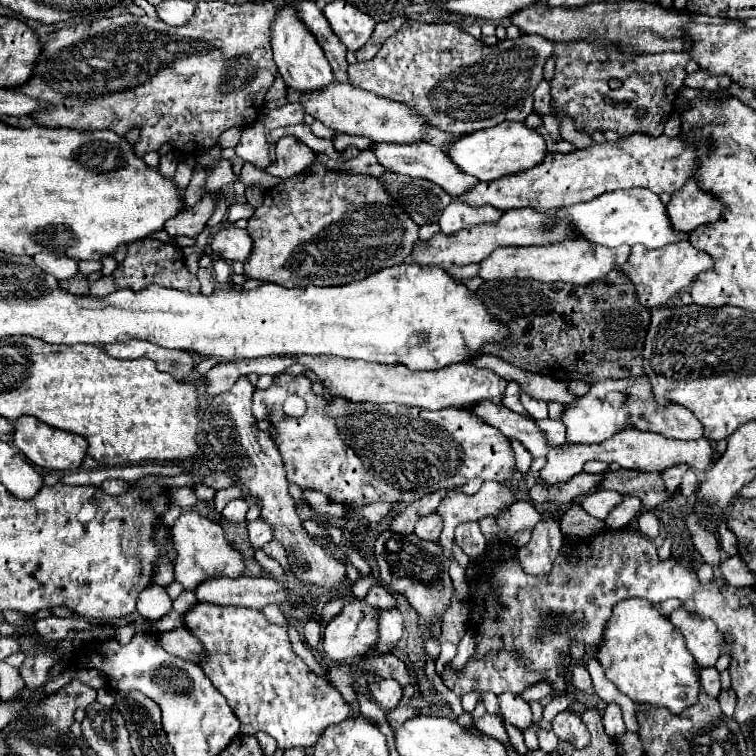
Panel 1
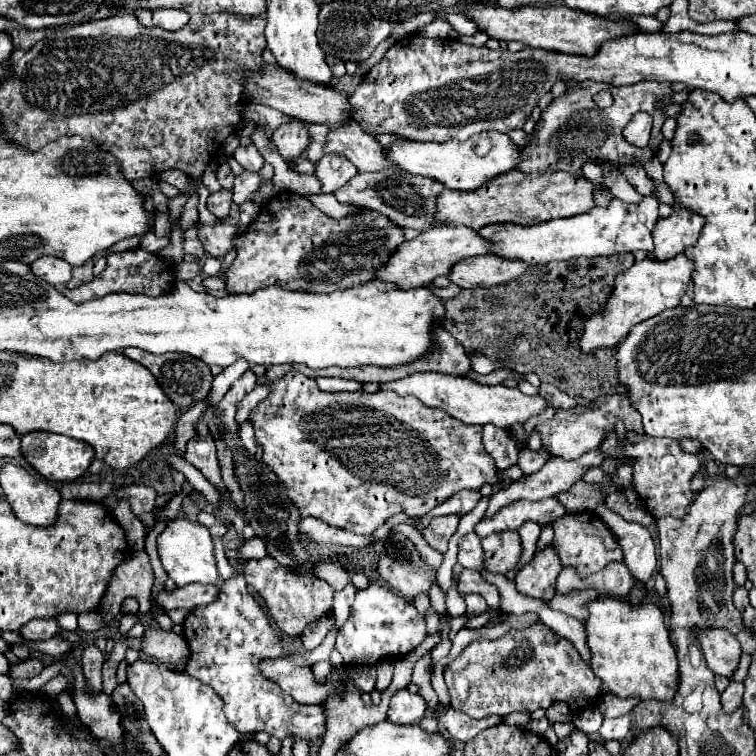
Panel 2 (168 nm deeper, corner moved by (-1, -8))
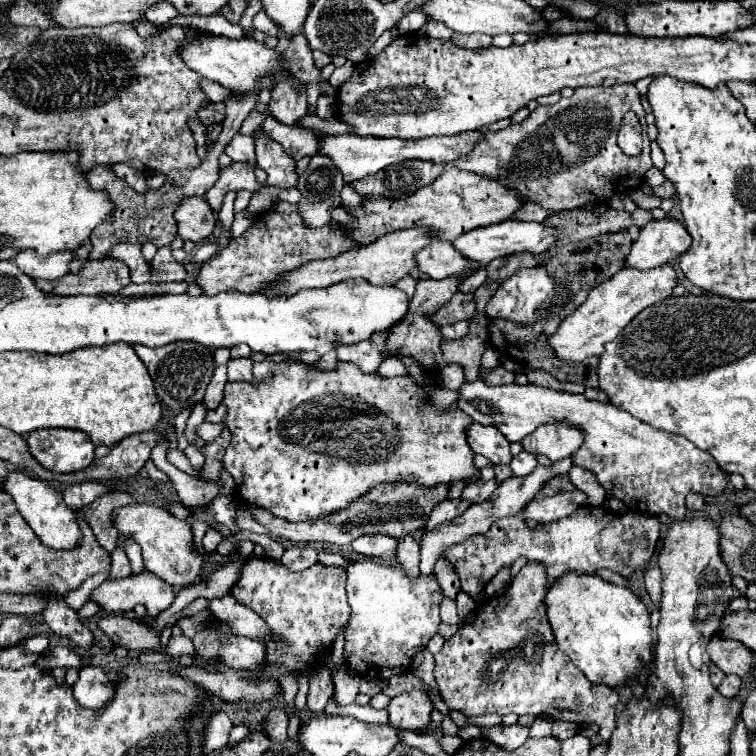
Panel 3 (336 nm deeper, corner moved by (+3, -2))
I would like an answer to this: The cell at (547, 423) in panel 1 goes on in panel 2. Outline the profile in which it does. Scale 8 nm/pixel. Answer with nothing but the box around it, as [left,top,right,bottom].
[518,445,552,475]

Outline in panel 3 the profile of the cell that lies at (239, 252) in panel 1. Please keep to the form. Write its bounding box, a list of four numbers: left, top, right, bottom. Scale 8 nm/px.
[174,195,216,243]

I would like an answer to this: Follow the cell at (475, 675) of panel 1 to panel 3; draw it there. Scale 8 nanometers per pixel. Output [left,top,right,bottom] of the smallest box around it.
[434,563,618,741]

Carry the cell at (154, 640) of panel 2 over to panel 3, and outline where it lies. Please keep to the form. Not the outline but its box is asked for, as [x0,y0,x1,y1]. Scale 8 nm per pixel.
[98,615,160,651]

